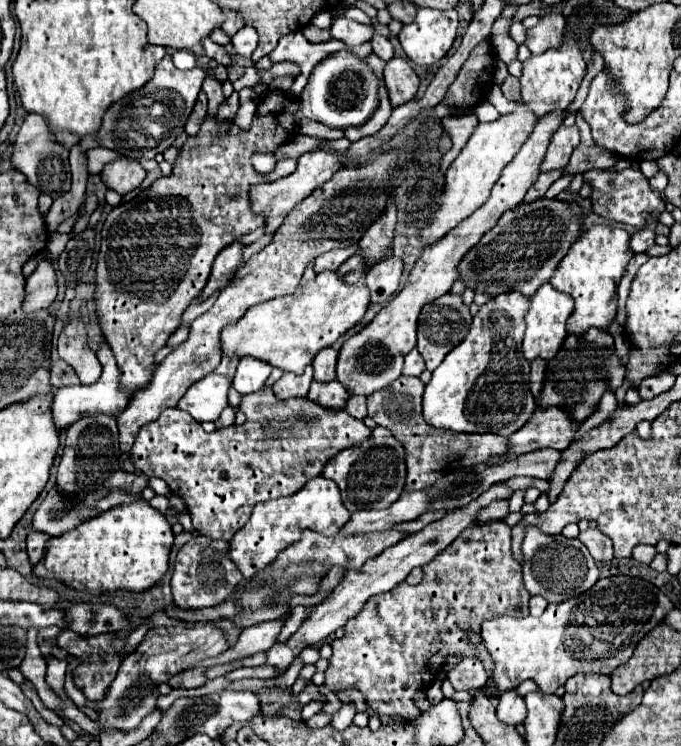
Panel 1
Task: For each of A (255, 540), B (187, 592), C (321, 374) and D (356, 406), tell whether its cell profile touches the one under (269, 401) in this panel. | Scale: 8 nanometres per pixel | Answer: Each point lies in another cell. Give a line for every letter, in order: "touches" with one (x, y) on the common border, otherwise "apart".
A: touches (274, 498)
B: touches (213, 538)
C: apart
D: touches (351, 415)

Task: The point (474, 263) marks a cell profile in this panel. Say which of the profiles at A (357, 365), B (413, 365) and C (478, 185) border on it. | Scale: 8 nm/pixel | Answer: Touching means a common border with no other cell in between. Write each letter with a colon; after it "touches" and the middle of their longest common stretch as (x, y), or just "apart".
A: touches (483, 234)
B: apart
C: apart

